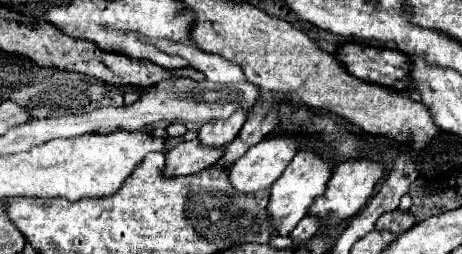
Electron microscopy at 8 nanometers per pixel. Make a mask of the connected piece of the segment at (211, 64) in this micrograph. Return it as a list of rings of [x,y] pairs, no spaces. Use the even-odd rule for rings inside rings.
[[[152,40],[152,44],[156,44],[158,48],[162,48],[168,54],[178,54],[178,56],[186,58],[188,64],[192,68],[204,72],[210,82],[228,84],[228,82],[244,80],[244,72],[240,70],[240,66],[236,66],[216,54],[202,52],[196,44],[186,44],[186,42],[178,44],[178,42],[170,42],[170,40]]]

